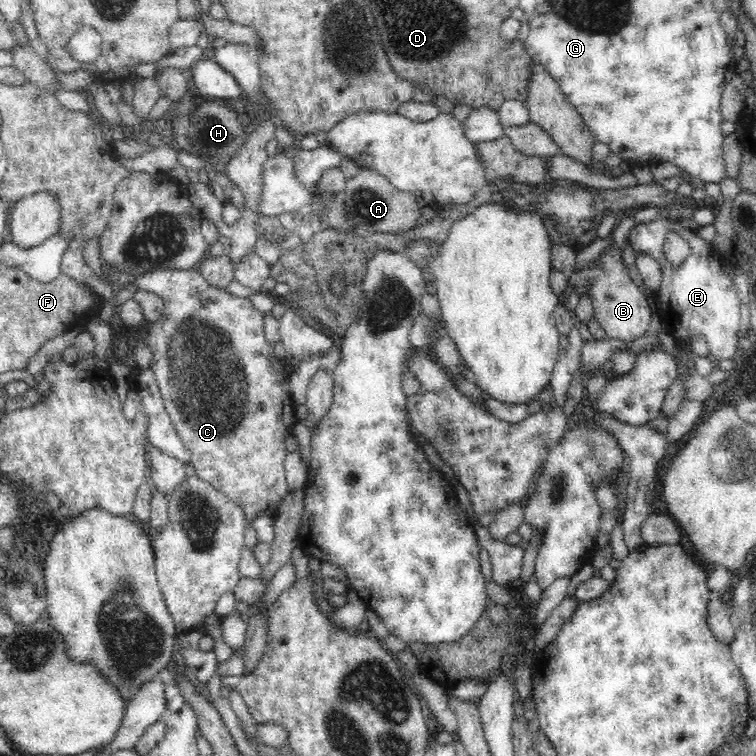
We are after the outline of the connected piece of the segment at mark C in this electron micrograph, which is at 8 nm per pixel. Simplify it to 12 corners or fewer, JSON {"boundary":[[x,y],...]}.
{"boundary":[[135,277],[196,476],[247,522],[290,494],[290,373],[249,298]]}

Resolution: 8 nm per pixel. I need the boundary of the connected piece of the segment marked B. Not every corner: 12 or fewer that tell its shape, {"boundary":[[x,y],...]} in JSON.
{"boundary":[[608,245],[569,273],[607,338],[646,334],[652,308]]}

